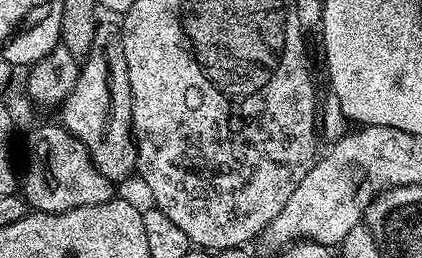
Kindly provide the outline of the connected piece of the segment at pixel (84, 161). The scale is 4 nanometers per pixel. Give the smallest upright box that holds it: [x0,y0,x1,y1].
[21,124,113,214]

